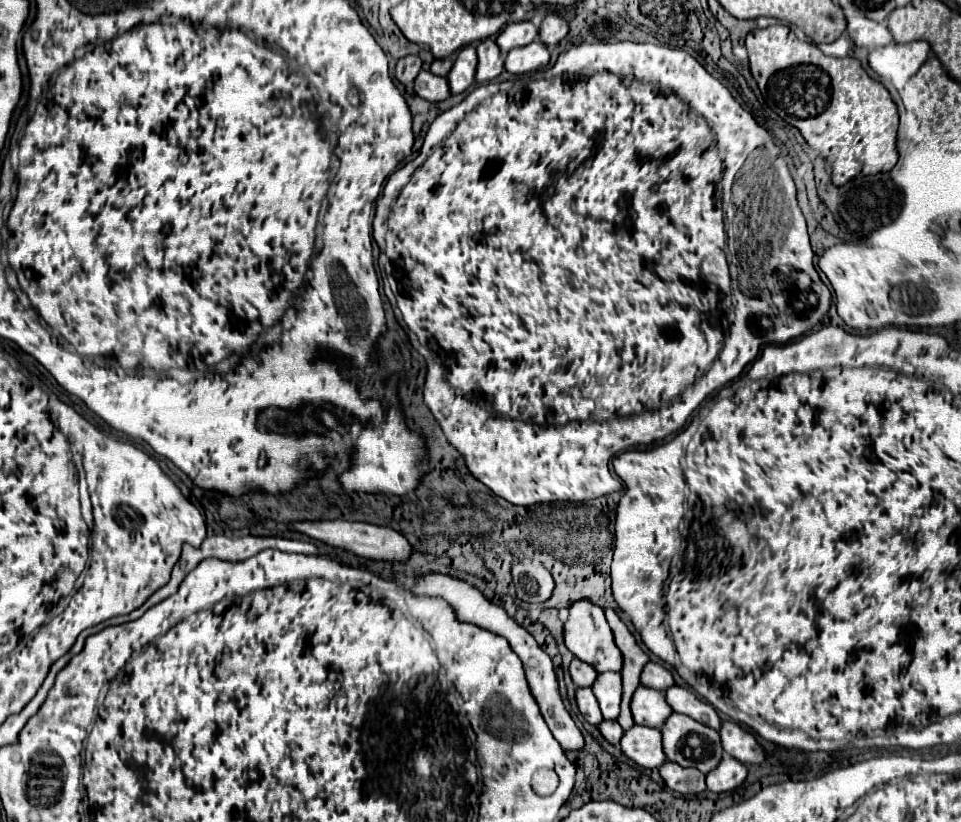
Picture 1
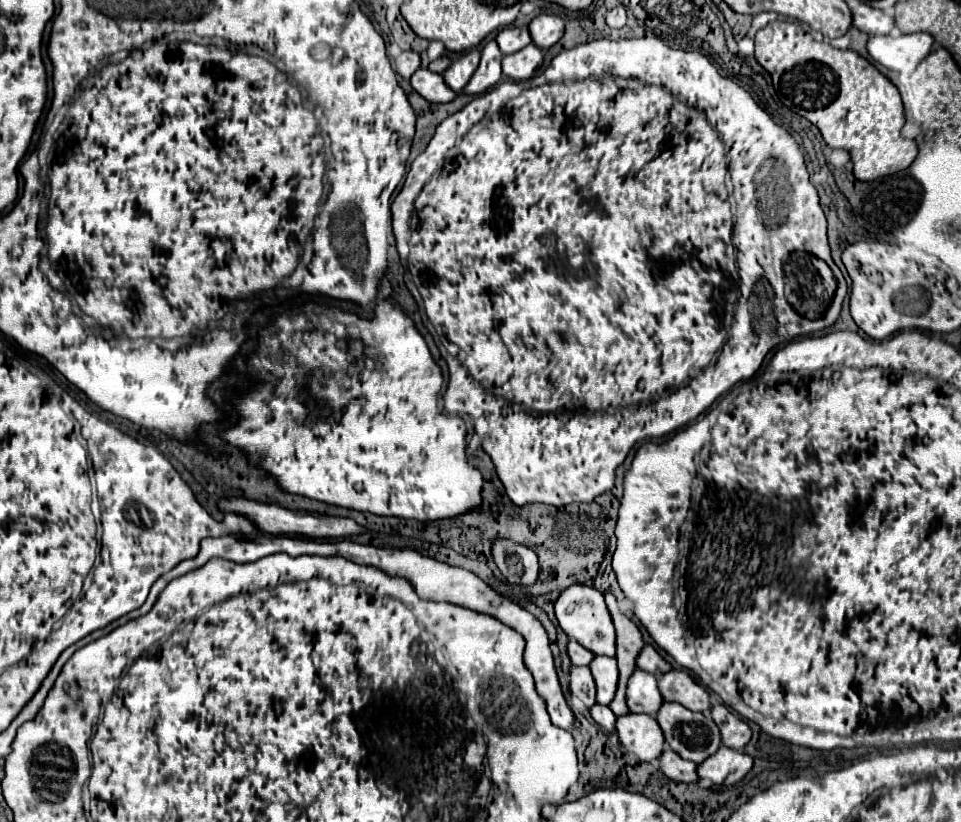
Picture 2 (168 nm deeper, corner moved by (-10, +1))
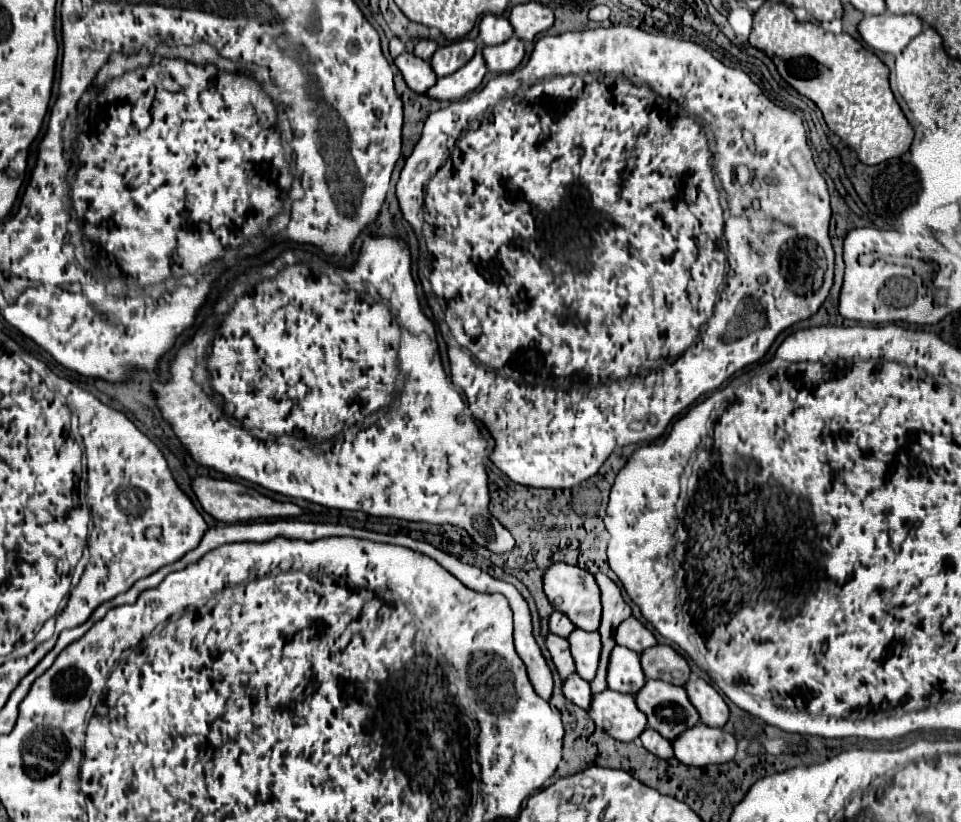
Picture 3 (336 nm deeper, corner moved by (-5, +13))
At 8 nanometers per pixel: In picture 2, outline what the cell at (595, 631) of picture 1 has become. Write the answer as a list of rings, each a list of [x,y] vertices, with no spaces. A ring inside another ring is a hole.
[[[585,584],[569,586],[555,600],[555,616],[559,620],[559,626],[565,630],[569,638],[579,640],[581,646],[585,646],[593,654],[615,656],[615,628],[613,628],[609,610],[605,606],[603,594],[599,590],[585,586]]]

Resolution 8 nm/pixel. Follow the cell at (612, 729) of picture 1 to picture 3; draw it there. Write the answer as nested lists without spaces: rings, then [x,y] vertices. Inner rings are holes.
[[[578,674],[570,676],[566,682],[564,682],[564,696],[568,700],[572,700],[576,706],[588,710],[590,708],[590,698],[592,698],[592,692],[590,692],[590,684],[582,678],[578,678]]]

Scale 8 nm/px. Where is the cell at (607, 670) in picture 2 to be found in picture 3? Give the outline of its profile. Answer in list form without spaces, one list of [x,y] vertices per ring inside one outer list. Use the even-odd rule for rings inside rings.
[[[576,628],[570,638],[570,652],[572,658],[576,662],[576,670],[578,676],[584,680],[594,680],[594,674],[598,670],[598,658],[602,652],[602,642],[600,642],[600,634],[598,632],[584,632],[580,628]]]

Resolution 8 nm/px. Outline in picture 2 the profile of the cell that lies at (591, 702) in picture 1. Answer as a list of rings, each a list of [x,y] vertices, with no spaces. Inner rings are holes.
[[[571,664],[571,668],[569,668],[569,690],[587,708],[595,704],[595,682],[593,682],[591,672],[589,672],[587,666]]]

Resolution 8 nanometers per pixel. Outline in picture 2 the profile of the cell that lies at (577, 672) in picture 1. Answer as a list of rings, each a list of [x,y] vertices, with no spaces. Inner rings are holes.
[[[569,640],[567,642],[567,652],[569,652],[569,658],[571,658],[571,662],[573,664],[583,664],[583,666],[587,666],[587,662],[591,662],[591,658],[593,658],[593,652],[589,652],[587,648],[583,648],[579,642],[575,642],[575,640]]]

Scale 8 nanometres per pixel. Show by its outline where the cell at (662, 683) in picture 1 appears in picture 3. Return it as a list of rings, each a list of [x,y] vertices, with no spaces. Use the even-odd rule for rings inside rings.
[[[636,618],[624,620],[618,626],[614,638],[616,638],[616,644],[626,646],[626,648],[630,648],[630,650],[634,650],[638,654],[642,654],[642,650],[648,650],[650,646],[658,644],[656,638],[652,636],[652,632],[648,628],[644,628]]]

